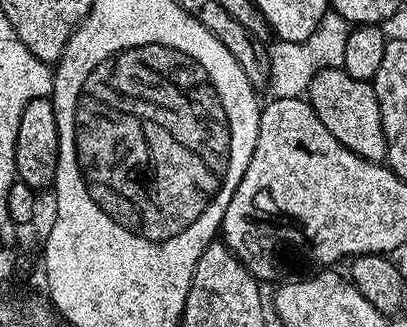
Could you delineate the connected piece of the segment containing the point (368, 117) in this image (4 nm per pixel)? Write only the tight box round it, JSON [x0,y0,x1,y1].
[307,67,387,163]

